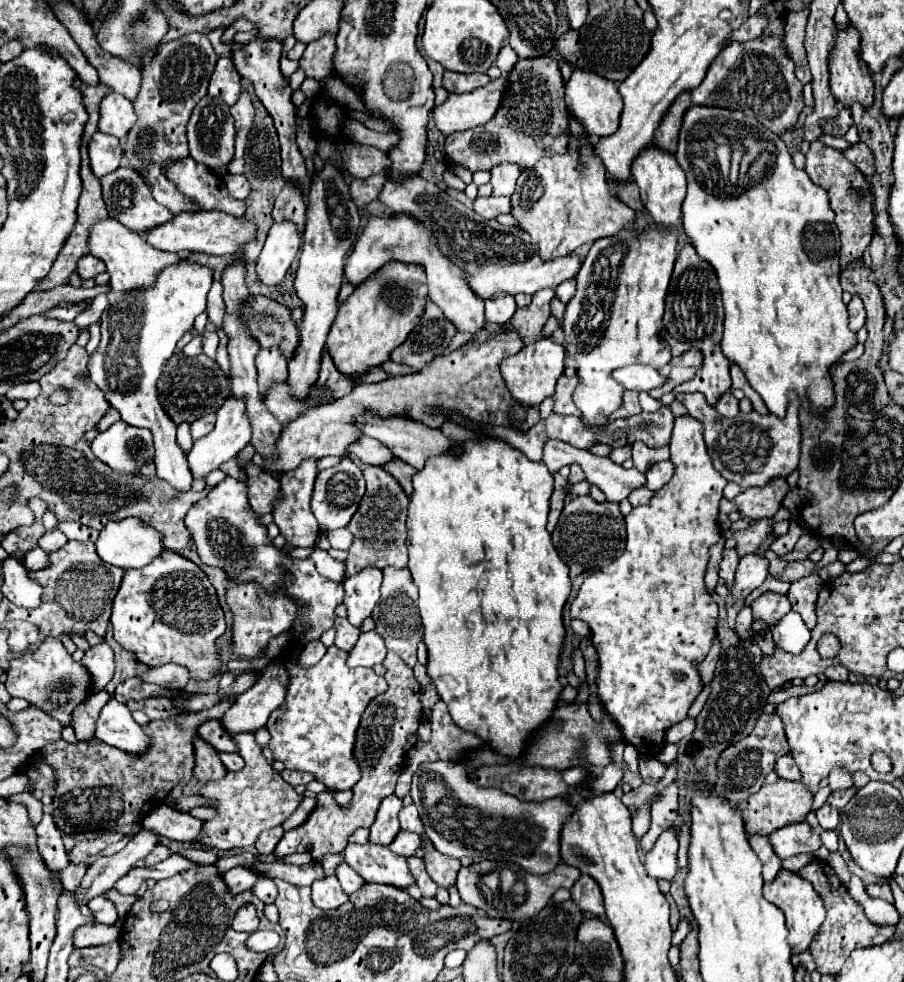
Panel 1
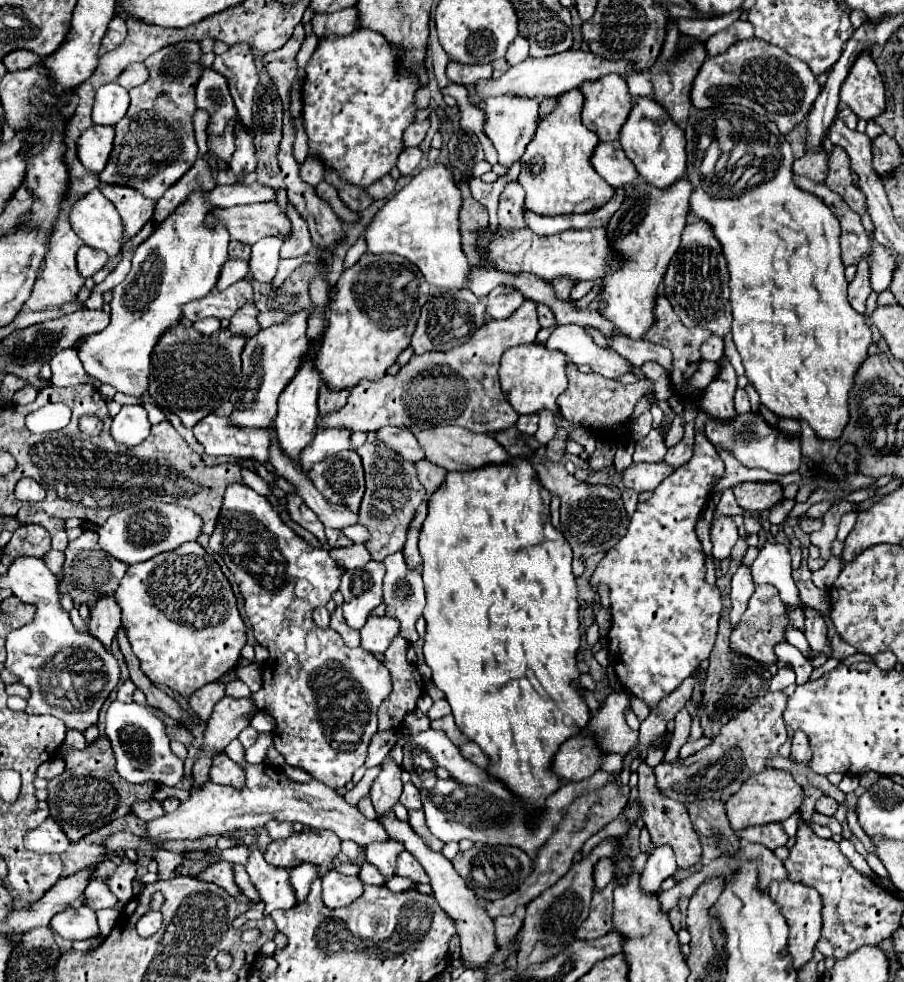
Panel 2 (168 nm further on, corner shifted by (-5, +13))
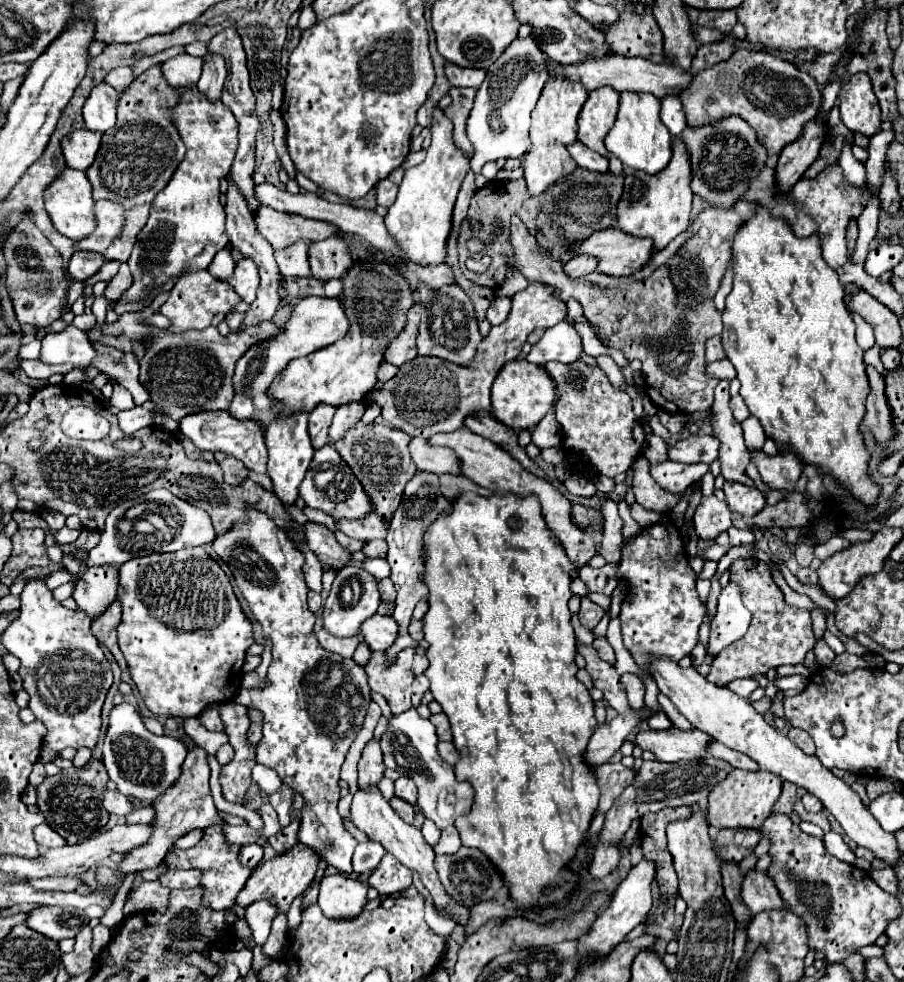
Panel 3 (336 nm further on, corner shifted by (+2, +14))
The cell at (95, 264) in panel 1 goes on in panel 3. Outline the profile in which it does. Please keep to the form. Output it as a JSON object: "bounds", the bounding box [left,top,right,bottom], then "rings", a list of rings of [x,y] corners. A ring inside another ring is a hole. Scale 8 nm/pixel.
{"bounds":[68,251,104,281],"rings":[[[74,251],[70,265],[68,265],[68,273],[76,279],[76,281],[86,281],[88,277],[92,277],[94,273],[98,273],[98,269],[104,265],[104,257],[100,253],[90,253],[90,251]]]}

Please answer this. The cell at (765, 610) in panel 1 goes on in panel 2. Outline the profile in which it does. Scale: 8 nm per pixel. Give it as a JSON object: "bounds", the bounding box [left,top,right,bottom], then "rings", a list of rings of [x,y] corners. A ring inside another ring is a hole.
{"bounds":[731,584,805,664],"rings":[[[761,584],[755,588],[751,600],[749,600],[749,606],[745,610],[745,614],[741,616],[741,622],[739,626],[733,630],[731,634],[731,648],[733,650],[739,650],[759,662],[765,662],[765,664],[775,664],[777,658],[775,658],[775,652],[773,652],[773,646],[783,638],[783,632],[787,628],[787,622],[793,622],[799,630],[805,630],[805,615],[802,608],[797,610],[785,610],[781,598],[779,598],[779,592],[775,590],[775,586],[767,586],[767,584]]]}

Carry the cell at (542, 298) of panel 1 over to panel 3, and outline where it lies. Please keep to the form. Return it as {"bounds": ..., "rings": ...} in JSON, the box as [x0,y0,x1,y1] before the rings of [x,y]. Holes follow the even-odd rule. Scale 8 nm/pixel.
{"bounds":[564,255,596,277],"rings":[[[580,255],[580,257],[572,257],[566,265],[564,265],[564,271],[570,275],[570,277],[584,277],[592,271],[596,271],[596,257],[594,255]]]}

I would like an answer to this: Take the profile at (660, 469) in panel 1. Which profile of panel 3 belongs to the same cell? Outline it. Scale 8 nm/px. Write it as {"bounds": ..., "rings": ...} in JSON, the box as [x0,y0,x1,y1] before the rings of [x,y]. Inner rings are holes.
{"bounds":[668,435,720,463],"rings":[[[690,435],[668,449],[668,459],[680,463],[712,463],[718,457],[720,441],[714,435]]]}

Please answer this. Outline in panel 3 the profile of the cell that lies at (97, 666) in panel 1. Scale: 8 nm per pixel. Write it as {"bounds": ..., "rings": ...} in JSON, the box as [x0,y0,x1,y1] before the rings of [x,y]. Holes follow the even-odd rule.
{"bounds":[74,565,118,617],"rings":[[[92,565],[76,583],[74,601],[88,617],[100,615],[114,599],[118,589],[118,569],[114,565]]]}

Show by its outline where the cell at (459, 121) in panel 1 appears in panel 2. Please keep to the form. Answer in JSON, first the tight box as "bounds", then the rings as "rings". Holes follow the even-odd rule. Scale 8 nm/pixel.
{"bounds":[469,50,633,102],"rings":[[[567,50],[561,54],[553,54],[547,58],[527,58],[517,66],[509,66],[509,70],[501,76],[501,78],[489,78],[489,80],[479,80],[469,88],[469,94],[473,98],[477,98],[479,102],[487,102],[489,98],[495,96],[511,96],[511,98],[537,98],[543,100],[547,96],[559,96],[565,94],[577,86],[581,86],[587,80],[595,80],[601,78],[603,74],[609,72],[617,72],[617,74],[625,74],[625,70],[631,70],[633,66],[619,60],[619,62],[609,62],[603,60],[591,52],[581,52],[581,50]]]}

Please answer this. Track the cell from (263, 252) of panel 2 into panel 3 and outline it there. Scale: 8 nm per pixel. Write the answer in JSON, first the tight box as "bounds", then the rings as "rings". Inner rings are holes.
{"bounds":[226,259,258,303],"rings":[[[242,259],[236,263],[234,273],[226,279],[226,283],[240,295],[242,301],[252,303],[256,297],[256,285],[258,285],[258,269],[250,259]]]}

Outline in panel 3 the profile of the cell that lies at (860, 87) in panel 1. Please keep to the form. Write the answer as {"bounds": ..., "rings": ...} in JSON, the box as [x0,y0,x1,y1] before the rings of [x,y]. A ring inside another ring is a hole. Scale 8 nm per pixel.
{"bounds":[838,73,882,137],"rings":[[[858,73],[846,85],[842,85],[838,101],[842,121],[852,133],[872,137],[880,131],[882,125],[880,107],[866,73]]]}

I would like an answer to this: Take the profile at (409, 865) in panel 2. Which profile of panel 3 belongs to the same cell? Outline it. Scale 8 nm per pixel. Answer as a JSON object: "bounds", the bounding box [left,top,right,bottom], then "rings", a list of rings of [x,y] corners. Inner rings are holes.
{"bounds":[368,855,412,897],"rings":[[[384,855],[378,869],[370,873],[368,885],[374,887],[380,893],[380,897],[390,897],[412,885],[412,873],[408,867],[400,865],[396,857]]]}

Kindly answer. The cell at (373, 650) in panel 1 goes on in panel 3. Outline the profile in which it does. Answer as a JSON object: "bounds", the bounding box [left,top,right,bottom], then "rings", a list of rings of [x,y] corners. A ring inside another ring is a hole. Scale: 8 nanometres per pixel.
{"bounds":[360,613,398,651],"rings":[[[376,613],[364,621],[360,635],[372,651],[386,651],[398,637],[398,623],[392,617],[382,617]]]}

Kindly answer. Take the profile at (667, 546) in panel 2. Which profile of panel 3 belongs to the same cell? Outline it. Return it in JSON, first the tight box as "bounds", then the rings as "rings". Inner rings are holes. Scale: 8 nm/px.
{"bounds":[618,519,706,673],"rings":[[[664,519],[662,523],[642,529],[640,535],[624,543],[622,561],[618,565],[618,575],[626,583],[626,589],[628,589],[624,603],[622,603],[622,613],[620,613],[622,637],[634,661],[648,673],[648,661],[652,657],[672,657],[674,661],[680,661],[684,655],[690,655],[690,651],[698,643],[698,627],[706,615],[706,607],[698,599],[696,573],[688,565],[688,557],[682,547],[680,533],[672,525],[670,519]]]}

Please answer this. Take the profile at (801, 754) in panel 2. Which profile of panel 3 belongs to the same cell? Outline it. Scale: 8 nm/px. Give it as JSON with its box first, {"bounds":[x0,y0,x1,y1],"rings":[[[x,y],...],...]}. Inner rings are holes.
{"bounds":[788,729,816,755],"rings":[[[790,729],[790,733],[788,733],[788,739],[790,739],[792,743],[800,745],[800,749],[802,749],[804,753],[808,753],[808,755],[814,755],[814,751],[816,751],[816,745],[814,745],[812,737],[810,737],[806,731],[802,731],[802,729]]]}

